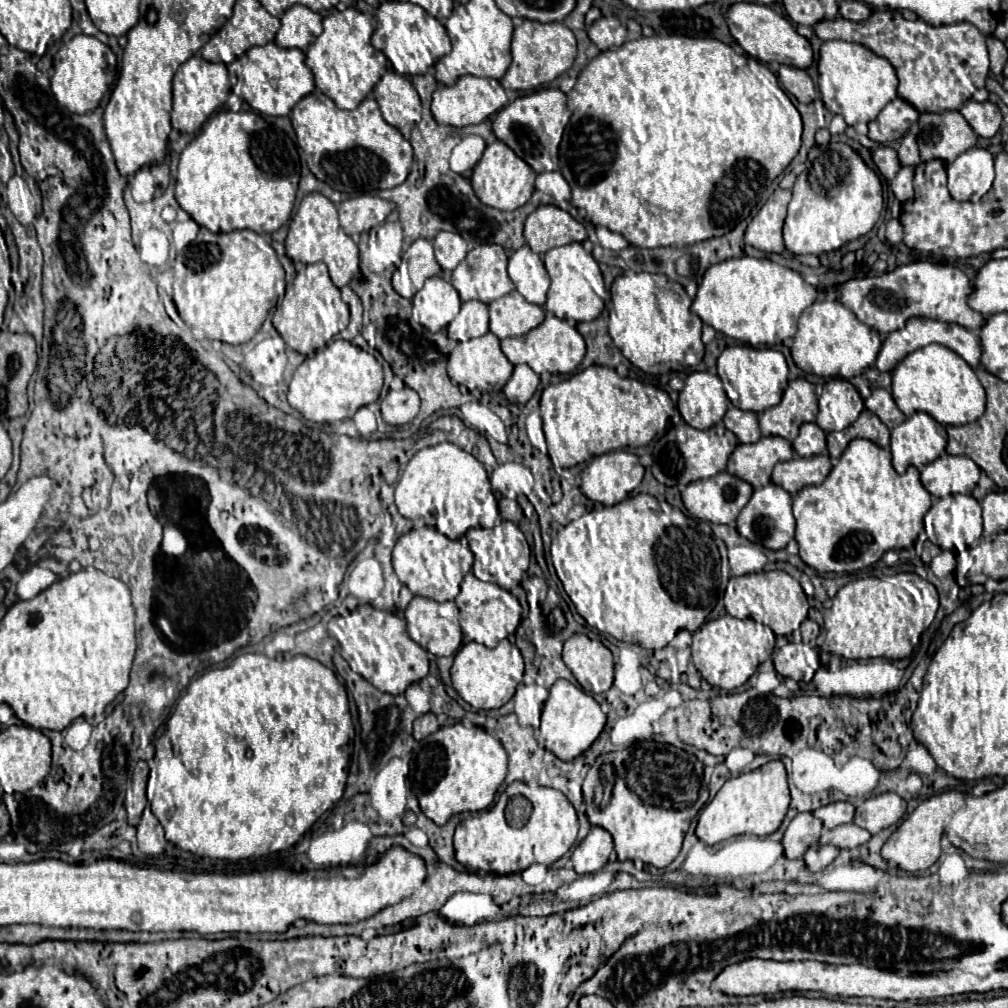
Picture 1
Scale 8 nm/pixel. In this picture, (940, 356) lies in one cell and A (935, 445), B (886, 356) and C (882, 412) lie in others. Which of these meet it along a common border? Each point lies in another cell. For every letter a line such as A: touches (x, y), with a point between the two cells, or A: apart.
A: touches (929, 415)
B: touches (941, 345)
C: touches (897, 404)

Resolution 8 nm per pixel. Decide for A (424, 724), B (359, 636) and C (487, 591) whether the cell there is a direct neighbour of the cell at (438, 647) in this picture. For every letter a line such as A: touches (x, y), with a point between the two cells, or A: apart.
A: apart
B: touches (419, 644)
C: touches (459, 620)

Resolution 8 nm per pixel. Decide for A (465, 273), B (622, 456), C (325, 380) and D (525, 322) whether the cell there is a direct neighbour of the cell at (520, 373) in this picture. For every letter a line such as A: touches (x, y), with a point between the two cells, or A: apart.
A: apart
B: apart
C: apart
D: apart

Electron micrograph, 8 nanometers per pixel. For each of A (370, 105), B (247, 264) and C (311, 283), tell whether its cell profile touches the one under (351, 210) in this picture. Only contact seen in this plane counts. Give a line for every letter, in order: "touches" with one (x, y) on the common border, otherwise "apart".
A: touches (367, 193)
B: apart
C: apart

